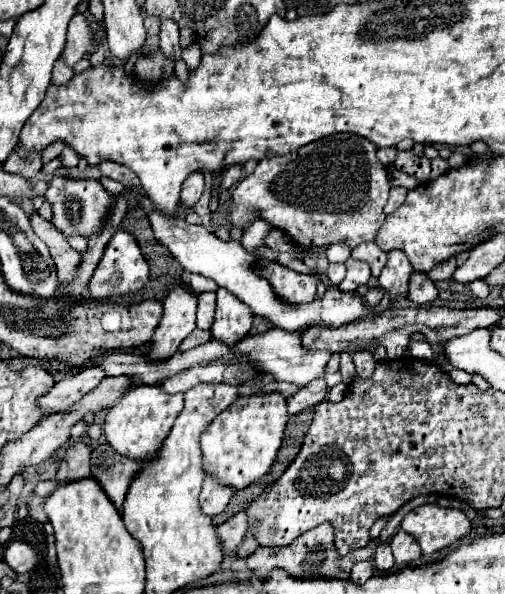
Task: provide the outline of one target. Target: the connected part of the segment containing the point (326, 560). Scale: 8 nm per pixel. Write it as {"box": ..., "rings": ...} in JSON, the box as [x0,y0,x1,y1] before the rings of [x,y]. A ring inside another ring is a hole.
{"box":[248,522,374,578],"rings":[[[324,522],[308,532],[304,532],[302,536],[298,536],[292,544],[282,546],[282,548],[268,548],[268,546],[260,546],[254,554],[248,556],[248,568],[252,572],[256,572],[258,576],[266,576],[272,568],[280,566],[284,568],[290,576],[294,578],[320,578],[320,576],[328,576],[328,578],[350,578],[350,570],[358,560],[370,560],[374,556],[374,548],[366,546],[366,548],[356,548],[346,556],[336,554],[336,546],[334,546],[334,528],[332,524]]]}

